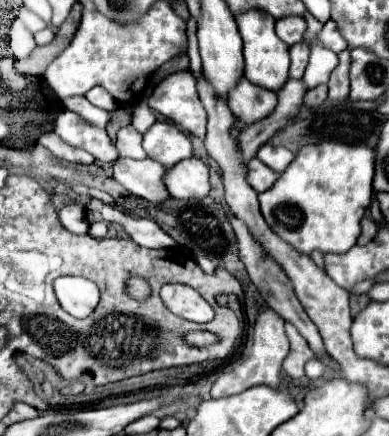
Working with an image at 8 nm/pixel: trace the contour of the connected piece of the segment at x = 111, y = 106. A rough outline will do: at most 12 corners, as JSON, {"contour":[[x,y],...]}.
{"contour":[[101,86],[91,88],[85,96],[93,106],[107,112],[117,102]]}

